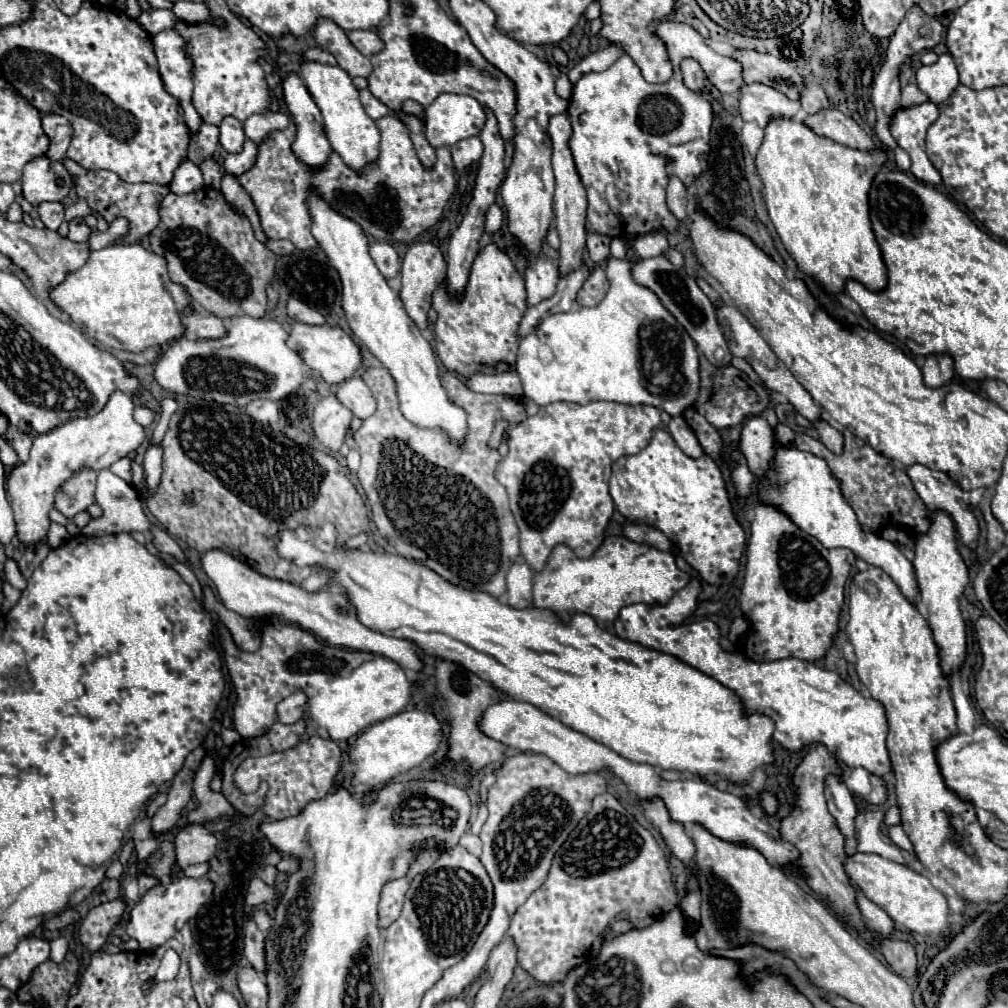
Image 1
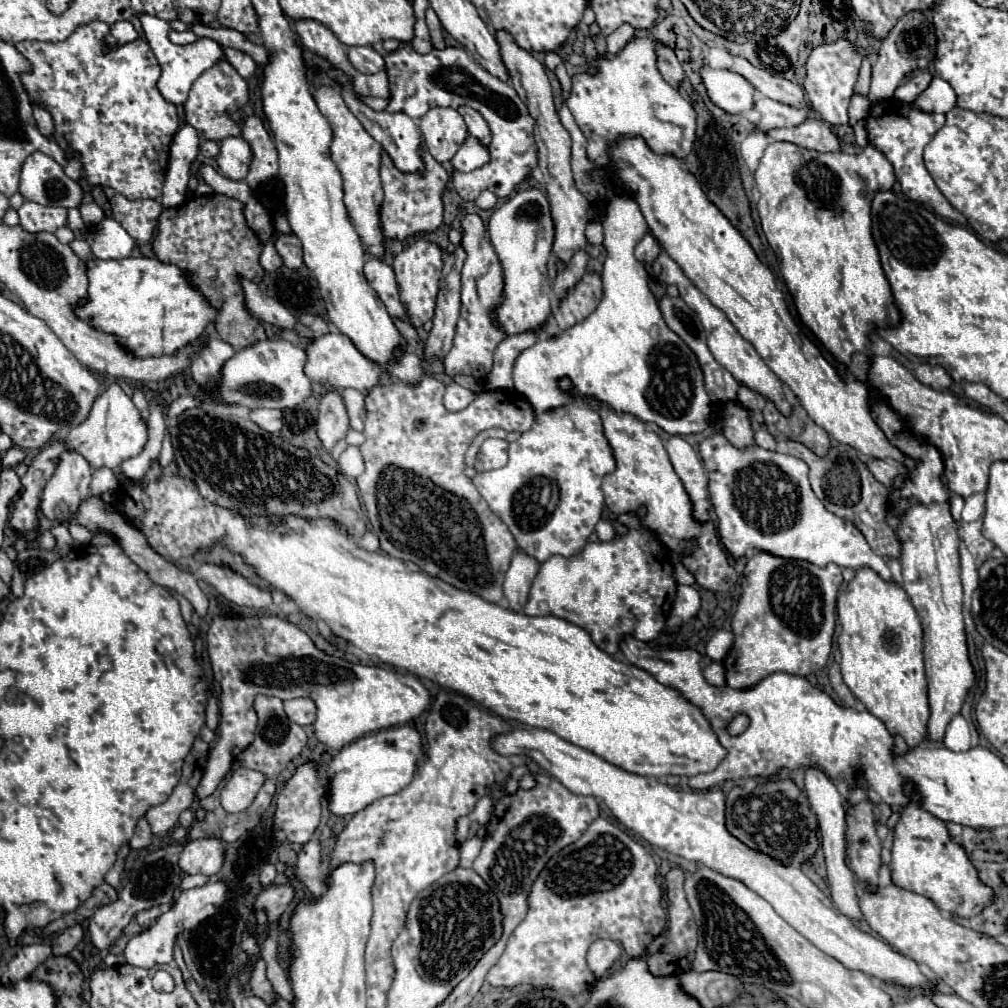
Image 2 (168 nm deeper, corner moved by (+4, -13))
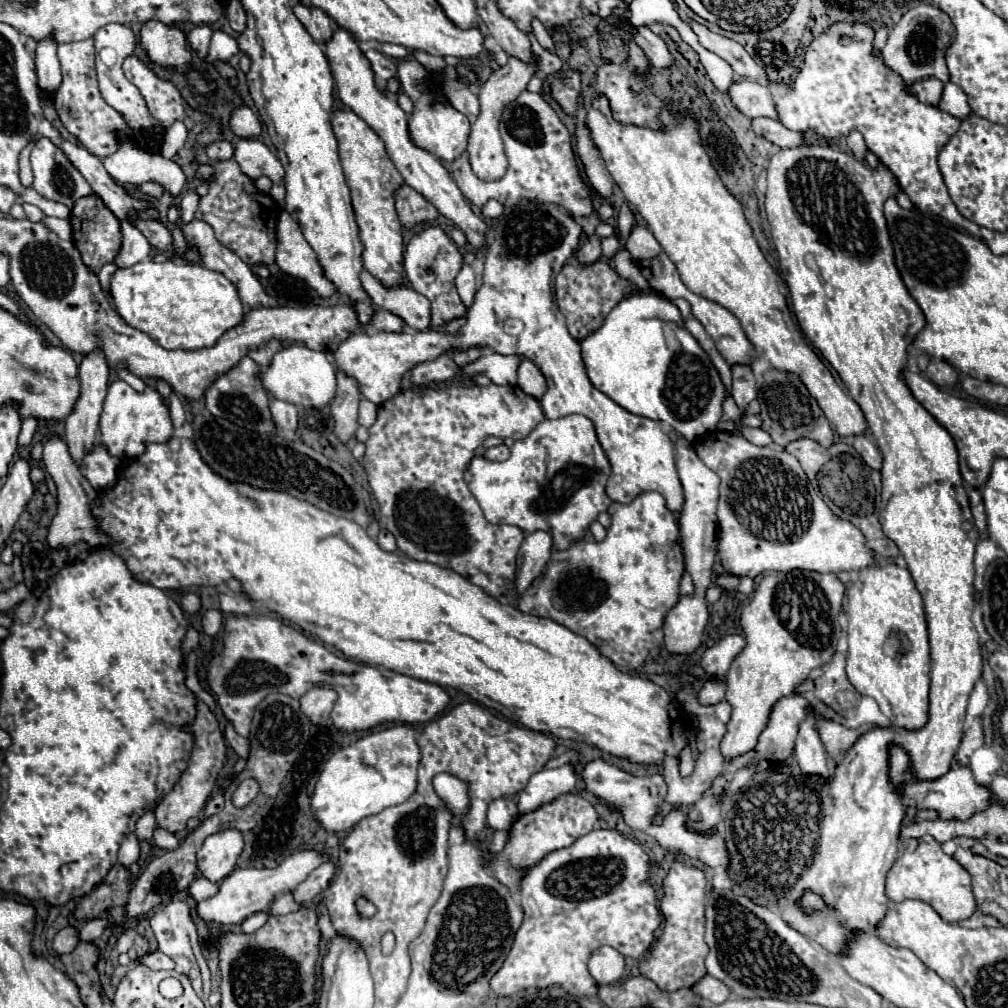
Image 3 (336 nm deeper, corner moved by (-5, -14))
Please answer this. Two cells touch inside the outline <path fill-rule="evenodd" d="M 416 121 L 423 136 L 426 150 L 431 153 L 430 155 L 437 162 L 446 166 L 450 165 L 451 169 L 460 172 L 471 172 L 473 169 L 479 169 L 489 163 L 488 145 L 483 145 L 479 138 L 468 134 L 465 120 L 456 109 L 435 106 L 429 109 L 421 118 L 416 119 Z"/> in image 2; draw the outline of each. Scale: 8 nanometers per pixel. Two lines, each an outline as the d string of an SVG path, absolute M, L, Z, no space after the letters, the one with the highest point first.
M435 106L416 121L426 150L437 162L449 165L468 135L461 114L453 108Z
M468 134L465 141L459 146L457 153L449 163L451 169L462 172L471 172L489 163L488 145L483 145L479 138Z

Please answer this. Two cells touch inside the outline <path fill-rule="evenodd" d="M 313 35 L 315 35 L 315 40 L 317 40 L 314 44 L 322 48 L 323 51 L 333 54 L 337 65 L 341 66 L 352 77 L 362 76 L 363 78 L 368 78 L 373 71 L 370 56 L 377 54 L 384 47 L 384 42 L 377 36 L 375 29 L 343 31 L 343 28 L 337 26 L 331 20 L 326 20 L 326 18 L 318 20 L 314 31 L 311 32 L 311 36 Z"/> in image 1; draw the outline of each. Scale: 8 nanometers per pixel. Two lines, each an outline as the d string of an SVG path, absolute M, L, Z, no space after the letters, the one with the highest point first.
M320 18L315 25L311 36L315 35L314 44L318 45L323 51L328 51L335 56L337 65L341 66L349 76L368 78L373 71L370 57L363 56L349 38L346 31L337 26L335 22Z
M375 29L346 31L347 38L351 44L363 54L363 56L373 56L383 50L384 42L377 36Z

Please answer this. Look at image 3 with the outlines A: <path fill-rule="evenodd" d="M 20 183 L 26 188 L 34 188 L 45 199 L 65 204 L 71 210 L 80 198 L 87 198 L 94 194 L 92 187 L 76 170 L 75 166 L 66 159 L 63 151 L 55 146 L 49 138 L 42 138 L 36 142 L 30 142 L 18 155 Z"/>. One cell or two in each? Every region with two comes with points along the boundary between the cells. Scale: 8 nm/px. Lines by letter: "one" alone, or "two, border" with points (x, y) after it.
A: two, border (36, 142), (31, 148), (29, 156), (33, 173), (31, 186)

